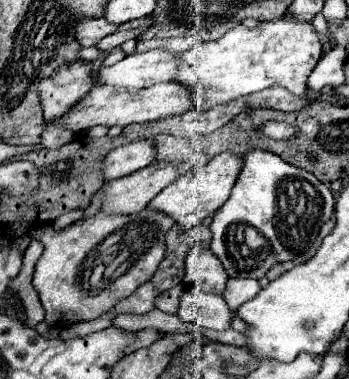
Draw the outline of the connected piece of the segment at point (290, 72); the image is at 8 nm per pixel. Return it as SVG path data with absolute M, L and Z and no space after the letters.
M282 16L278 20L260 22L254 28L238 24L226 36L216 42L202 42L188 52L180 54L180 72L176 82L186 82L190 88L202 86L208 94L196 100L206 108L222 102L266 90L270 86L284 86L294 94L306 92L306 80L318 60L324 54L322 42L316 38L316 30L310 22Z

